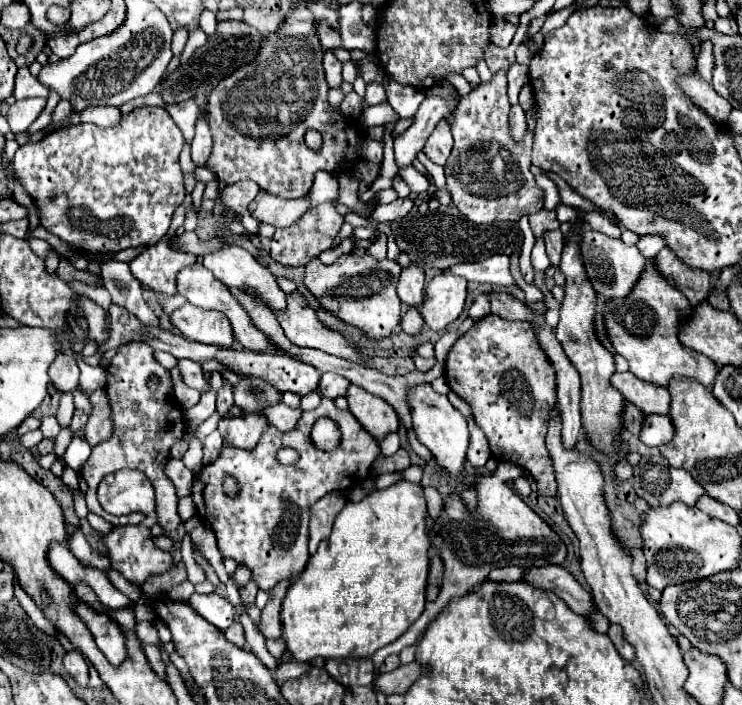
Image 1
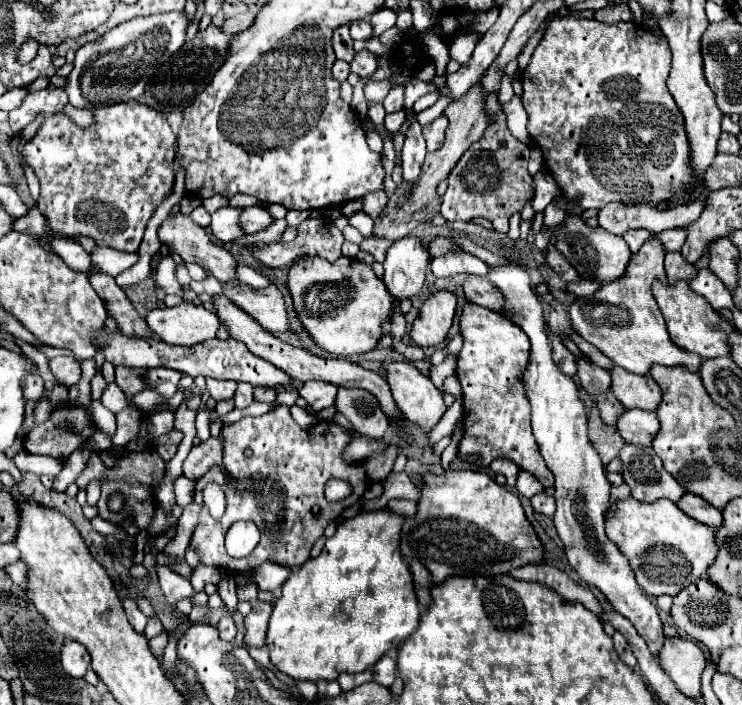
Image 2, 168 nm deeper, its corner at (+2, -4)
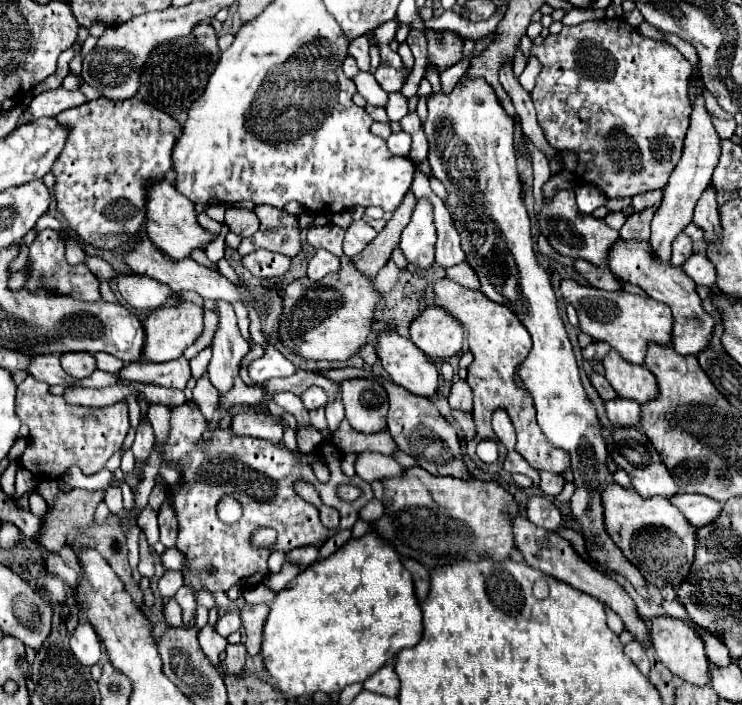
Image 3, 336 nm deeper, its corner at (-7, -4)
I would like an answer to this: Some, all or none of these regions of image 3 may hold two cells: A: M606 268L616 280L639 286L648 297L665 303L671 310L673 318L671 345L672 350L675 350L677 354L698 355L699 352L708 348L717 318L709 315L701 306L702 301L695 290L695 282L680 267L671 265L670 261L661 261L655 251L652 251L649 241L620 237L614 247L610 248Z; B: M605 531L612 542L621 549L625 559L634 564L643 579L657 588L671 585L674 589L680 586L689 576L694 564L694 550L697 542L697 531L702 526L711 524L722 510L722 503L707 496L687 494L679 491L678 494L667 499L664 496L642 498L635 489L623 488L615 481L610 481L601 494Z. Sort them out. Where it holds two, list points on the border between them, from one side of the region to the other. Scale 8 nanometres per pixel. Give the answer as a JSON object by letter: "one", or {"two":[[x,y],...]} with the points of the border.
{"A":"one","B":{"two":[[670,499],[678,511],[698,528]]}}

